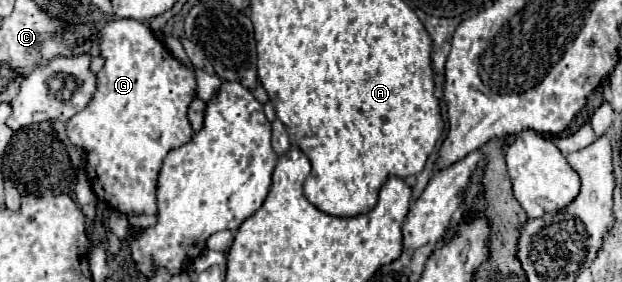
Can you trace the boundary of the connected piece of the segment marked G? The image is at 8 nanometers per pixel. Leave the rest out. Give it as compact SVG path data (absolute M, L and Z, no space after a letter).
M115 19L107 23L101 29L99 45L105 65L97 73L97 93L81 113L69 119L67 135L73 145L85 149L87 175L91 181L97 179L103 187L103 191L95 191L99 199L123 215L155 215L155 189L161 163L167 151L187 143L187 139L193 135L187 121L187 107L195 97L195 75L165 49L149 27L135 19Z

